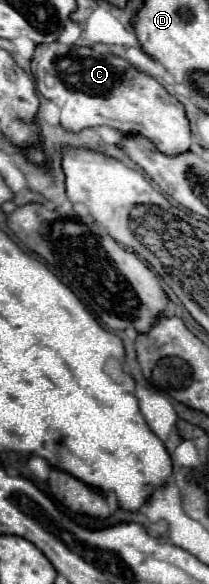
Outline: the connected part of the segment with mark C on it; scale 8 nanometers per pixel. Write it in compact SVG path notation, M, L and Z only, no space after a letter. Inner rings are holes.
M50 43L44 47L36 49L36 87L38 91L54 101L60 107L60 123L66 131L72 133L80 133L82 129L88 127L112 127L116 131L120 131L122 135L140 135L150 139L156 149L164 155L182 155L186 151L190 151L192 147L192 129L190 129L190 121L186 117L186 109L184 105L172 97L164 85L160 85L154 77L138 71L136 67L132 67L126 59L116 57L112 53L98 53L92 47L78 47L78 45L62 45L62 43ZM64 59L70 59L70 67L60 67L60 63Z

